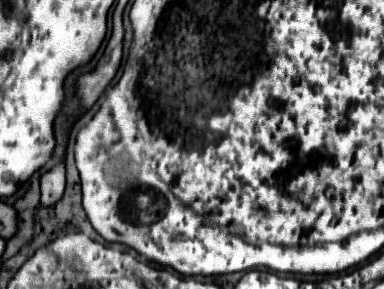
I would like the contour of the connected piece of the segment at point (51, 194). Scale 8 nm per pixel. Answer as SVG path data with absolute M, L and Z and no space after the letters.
M61 160L51 170L41 174L41 204L51 206L55 204L65 190L65 162Z

